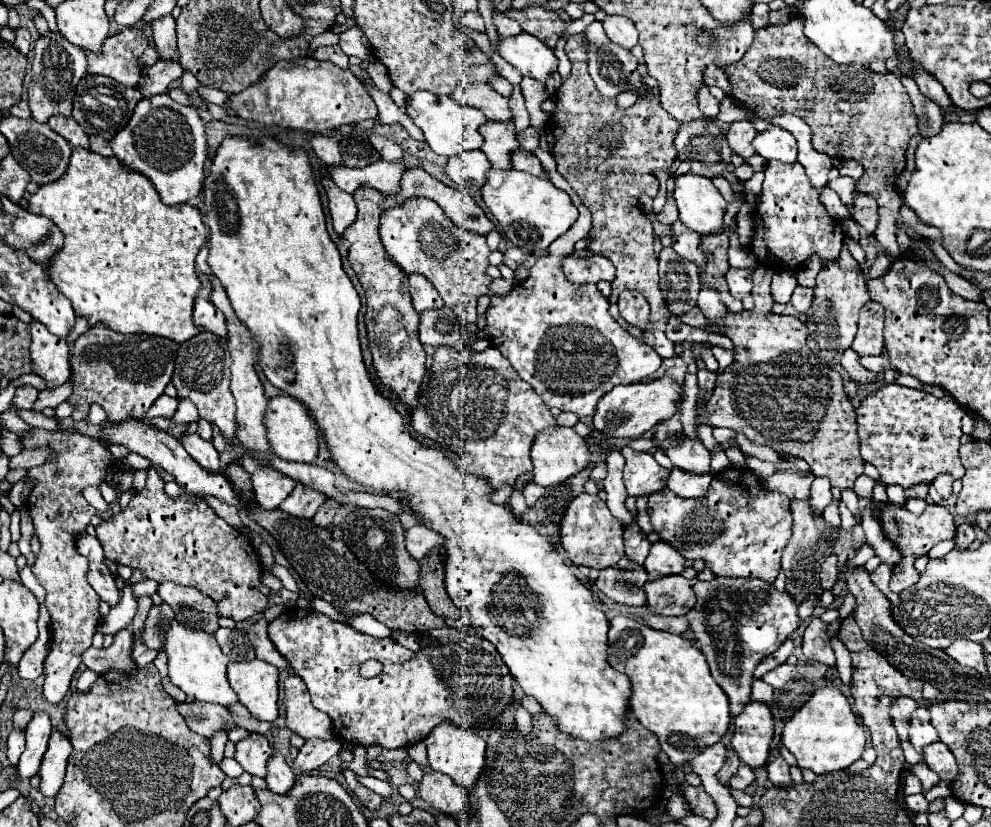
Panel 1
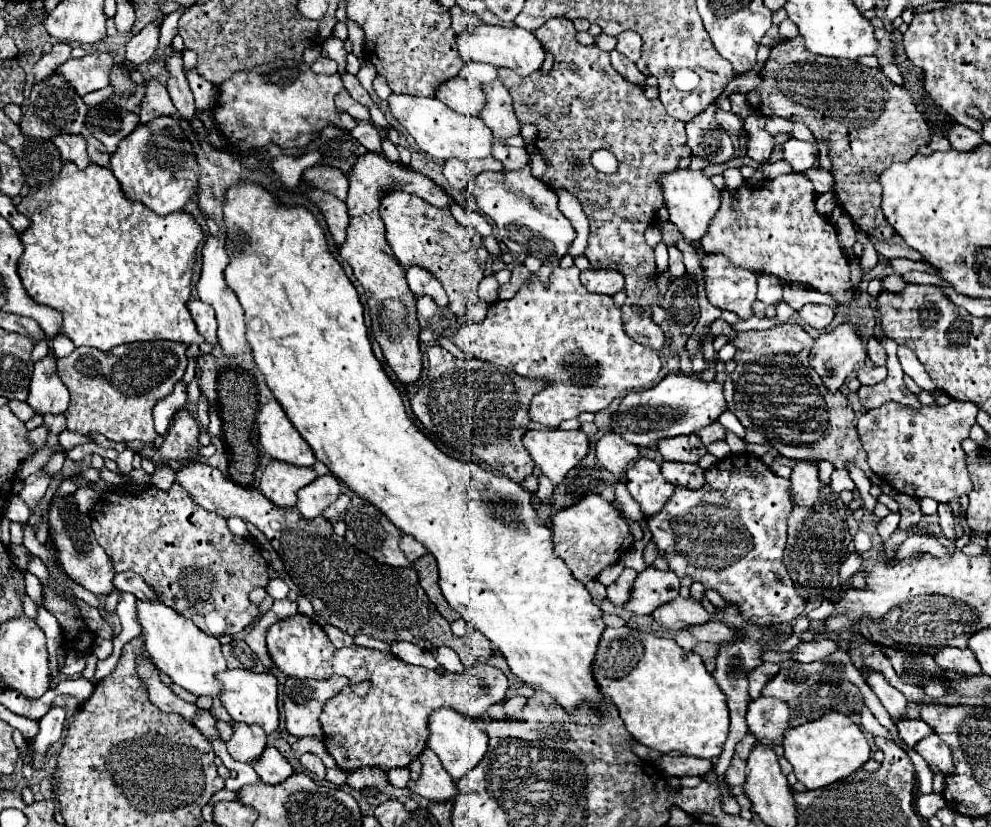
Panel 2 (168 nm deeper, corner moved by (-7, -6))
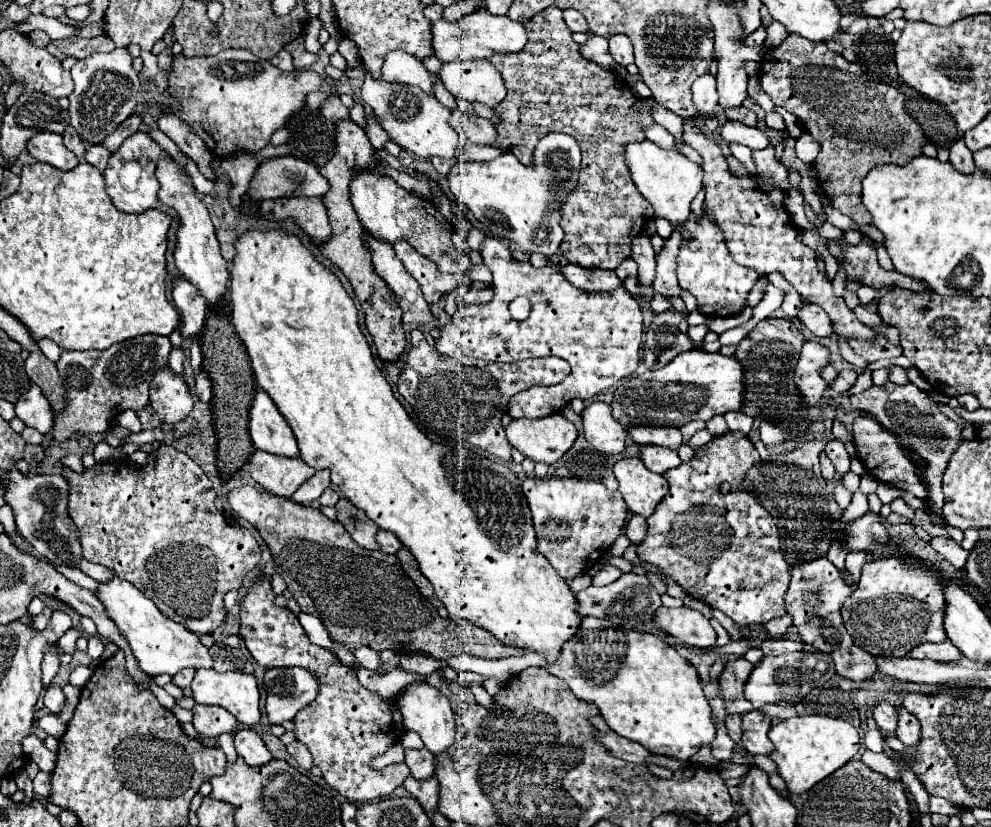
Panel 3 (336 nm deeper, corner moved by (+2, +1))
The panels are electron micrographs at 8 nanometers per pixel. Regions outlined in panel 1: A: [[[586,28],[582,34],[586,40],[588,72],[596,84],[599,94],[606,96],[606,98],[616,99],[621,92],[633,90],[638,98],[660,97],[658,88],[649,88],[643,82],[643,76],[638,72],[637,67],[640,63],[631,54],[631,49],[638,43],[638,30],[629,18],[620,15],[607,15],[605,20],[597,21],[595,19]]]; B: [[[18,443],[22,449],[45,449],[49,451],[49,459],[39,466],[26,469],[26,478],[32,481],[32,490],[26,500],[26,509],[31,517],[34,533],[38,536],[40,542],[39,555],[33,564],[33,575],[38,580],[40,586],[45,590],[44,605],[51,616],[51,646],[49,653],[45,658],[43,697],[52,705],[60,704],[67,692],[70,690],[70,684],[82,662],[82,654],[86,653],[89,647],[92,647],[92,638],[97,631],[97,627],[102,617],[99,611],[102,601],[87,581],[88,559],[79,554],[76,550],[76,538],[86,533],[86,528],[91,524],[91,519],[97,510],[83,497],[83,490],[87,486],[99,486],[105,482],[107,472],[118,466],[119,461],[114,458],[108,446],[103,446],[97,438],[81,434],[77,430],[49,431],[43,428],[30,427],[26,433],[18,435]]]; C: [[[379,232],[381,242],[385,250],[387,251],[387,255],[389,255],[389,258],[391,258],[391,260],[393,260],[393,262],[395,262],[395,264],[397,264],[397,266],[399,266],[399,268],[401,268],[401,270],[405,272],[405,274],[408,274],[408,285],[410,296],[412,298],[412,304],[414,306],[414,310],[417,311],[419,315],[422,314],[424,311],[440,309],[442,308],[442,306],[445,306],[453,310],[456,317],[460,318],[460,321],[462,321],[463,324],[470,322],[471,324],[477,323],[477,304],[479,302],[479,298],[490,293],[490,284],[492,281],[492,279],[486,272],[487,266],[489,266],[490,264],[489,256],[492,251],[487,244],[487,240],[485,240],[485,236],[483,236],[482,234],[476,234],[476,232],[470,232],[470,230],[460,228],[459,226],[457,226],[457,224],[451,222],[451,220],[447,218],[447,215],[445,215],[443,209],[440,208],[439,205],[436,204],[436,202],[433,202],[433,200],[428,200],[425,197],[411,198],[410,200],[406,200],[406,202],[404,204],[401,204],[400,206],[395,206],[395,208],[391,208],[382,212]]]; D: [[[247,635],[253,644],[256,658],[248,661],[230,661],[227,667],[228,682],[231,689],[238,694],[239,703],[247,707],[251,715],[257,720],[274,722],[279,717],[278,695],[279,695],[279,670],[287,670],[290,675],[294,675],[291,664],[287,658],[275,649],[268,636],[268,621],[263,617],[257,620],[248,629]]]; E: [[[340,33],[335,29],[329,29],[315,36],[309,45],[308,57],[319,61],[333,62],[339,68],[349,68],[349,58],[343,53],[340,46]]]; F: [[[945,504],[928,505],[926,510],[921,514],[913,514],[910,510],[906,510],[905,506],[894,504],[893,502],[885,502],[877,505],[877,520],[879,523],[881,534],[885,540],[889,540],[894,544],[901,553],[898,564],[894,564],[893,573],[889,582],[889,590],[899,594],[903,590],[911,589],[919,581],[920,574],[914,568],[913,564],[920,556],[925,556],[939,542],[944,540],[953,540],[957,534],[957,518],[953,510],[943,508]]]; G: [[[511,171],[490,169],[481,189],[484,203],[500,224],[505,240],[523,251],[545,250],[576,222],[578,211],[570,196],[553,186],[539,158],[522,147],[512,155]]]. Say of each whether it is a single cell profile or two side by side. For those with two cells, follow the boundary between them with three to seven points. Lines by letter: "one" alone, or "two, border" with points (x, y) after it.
A: two, border (602, 21), (601, 25), (604, 33), (611, 40), (630, 49)
B: one
C: two, border (408, 275), (410, 273), (420, 273), (436, 289), (444, 305)
D: two, border (256, 658), (266, 660), (279, 669)
E: two, border (337, 45), (319, 46), (311, 53), (312, 56)
F: one
G: two, border (513, 169), (524, 171), (538, 178), (547, 179)

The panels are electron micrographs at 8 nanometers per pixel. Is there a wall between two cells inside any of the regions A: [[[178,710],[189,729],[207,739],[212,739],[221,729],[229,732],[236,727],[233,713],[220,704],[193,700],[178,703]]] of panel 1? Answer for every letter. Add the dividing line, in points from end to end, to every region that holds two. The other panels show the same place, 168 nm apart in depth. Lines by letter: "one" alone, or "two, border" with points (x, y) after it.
A: one

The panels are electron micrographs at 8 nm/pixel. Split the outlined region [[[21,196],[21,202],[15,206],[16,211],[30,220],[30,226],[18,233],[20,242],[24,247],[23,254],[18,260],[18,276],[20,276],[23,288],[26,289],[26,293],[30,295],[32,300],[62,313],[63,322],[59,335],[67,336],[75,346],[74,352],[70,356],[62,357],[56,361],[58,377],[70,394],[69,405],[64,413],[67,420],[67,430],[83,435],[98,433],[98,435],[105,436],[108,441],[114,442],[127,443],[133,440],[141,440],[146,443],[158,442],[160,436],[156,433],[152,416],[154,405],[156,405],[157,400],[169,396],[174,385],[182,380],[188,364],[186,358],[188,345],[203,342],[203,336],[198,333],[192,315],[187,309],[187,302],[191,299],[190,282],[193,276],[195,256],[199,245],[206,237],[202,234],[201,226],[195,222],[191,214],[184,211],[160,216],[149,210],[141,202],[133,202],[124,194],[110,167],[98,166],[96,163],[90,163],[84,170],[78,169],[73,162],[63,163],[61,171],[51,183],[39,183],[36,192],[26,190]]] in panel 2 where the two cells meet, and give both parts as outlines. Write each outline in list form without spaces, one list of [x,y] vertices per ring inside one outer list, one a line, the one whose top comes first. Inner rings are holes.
[[[73,162],[63,163],[61,171],[51,183],[39,183],[36,192],[26,190],[21,196],[21,202],[15,206],[16,211],[30,220],[30,226],[18,233],[24,247],[23,254],[18,260],[18,276],[32,300],[62,313],[63,322],[59,335],[67,336],[75,347],[92,347],[101,352],[109,352],[112,348],[131,342],[176,341],[187,345],[203,342],[203,336],[198,333],[192,315],[187,309],[187,302],[191,299],[190,282],[197,249],[206,236],[202,234],[201,226],[195,222],[191,214],[178,211],[160,216],[141,202],[133,202],[124,194],[110,167],[98,166],[96,163],[90,163],[84,170],[78,169]]]
[[[176,341],[131,342],[109,352],[75,347],[70,356],[57,359],[58,377],[70,394],[64,413],[67,430],[83,435],[98,433],[114,442],[158,442],[160,436],[152,416],[154,405],[169,396],[182,380],[188,364],[187,349],[187,344]]]

